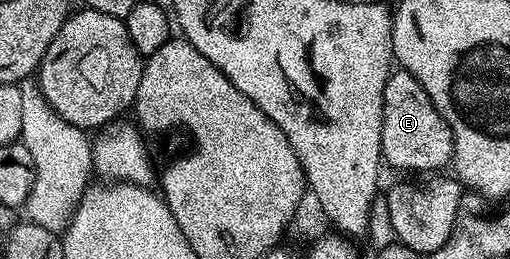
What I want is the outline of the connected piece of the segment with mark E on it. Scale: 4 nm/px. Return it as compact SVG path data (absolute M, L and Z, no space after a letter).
M390 71L383 90L381 123L381 158L401 174L433 174L450 167L453 158L451 126L443 118L423 86L410 72Z

